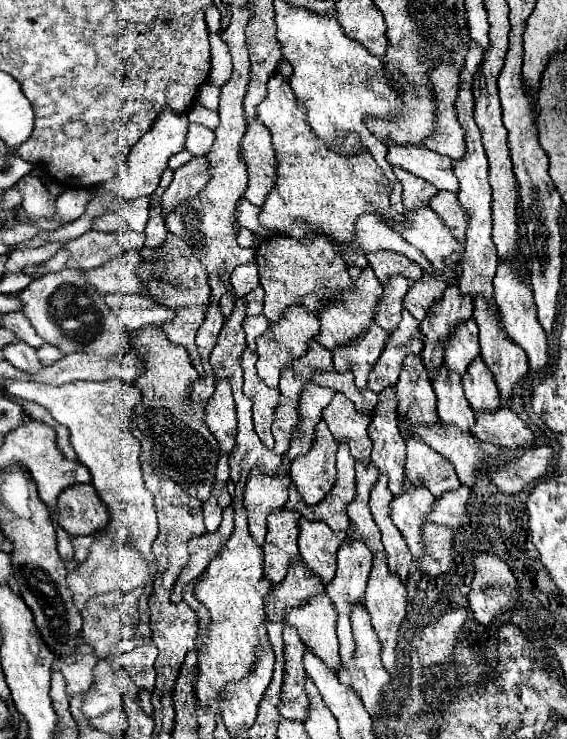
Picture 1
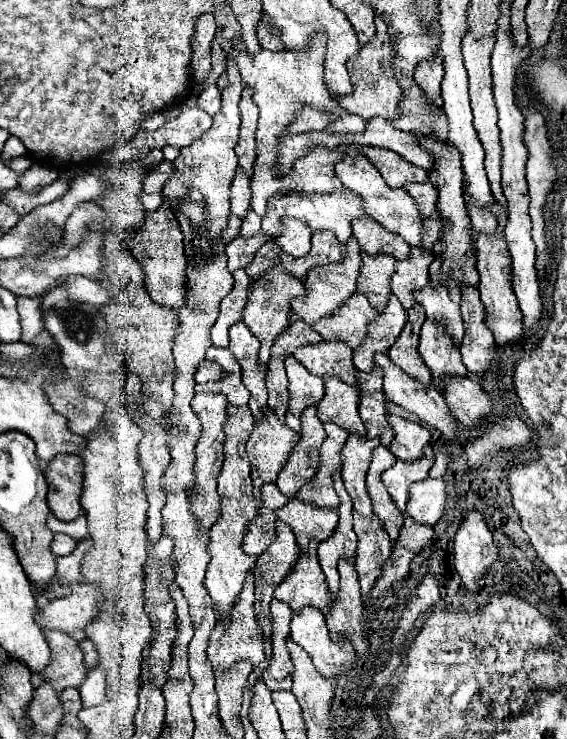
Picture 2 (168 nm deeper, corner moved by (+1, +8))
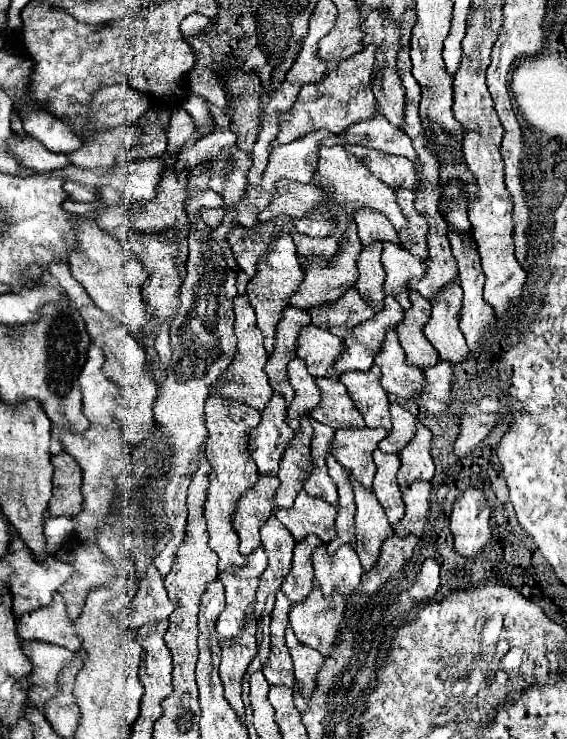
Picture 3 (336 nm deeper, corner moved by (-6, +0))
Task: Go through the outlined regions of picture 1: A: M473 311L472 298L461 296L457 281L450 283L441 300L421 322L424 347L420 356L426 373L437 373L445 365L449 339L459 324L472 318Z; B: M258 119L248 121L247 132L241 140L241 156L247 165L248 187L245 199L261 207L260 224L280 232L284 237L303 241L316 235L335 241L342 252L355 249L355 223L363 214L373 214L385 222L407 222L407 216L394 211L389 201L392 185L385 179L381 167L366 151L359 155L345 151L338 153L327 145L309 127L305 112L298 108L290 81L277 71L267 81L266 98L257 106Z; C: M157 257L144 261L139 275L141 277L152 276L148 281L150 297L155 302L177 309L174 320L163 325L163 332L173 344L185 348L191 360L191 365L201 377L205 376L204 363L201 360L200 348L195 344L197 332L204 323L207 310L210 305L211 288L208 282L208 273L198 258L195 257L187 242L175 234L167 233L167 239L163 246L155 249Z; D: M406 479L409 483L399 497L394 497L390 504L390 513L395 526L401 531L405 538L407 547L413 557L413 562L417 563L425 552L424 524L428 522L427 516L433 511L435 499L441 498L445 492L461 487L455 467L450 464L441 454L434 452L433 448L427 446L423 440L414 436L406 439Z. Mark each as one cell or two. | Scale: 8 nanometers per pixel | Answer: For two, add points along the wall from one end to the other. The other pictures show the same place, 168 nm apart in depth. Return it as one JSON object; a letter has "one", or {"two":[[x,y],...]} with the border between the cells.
{"A":"one","B":{"two":[[258,118],[270,133],[272,148],[277,162],[276,181],[262,203],[262,207]]},"C":"one","D":{"two":[[409,484],[417,487],[424,486],[436,498]]}}

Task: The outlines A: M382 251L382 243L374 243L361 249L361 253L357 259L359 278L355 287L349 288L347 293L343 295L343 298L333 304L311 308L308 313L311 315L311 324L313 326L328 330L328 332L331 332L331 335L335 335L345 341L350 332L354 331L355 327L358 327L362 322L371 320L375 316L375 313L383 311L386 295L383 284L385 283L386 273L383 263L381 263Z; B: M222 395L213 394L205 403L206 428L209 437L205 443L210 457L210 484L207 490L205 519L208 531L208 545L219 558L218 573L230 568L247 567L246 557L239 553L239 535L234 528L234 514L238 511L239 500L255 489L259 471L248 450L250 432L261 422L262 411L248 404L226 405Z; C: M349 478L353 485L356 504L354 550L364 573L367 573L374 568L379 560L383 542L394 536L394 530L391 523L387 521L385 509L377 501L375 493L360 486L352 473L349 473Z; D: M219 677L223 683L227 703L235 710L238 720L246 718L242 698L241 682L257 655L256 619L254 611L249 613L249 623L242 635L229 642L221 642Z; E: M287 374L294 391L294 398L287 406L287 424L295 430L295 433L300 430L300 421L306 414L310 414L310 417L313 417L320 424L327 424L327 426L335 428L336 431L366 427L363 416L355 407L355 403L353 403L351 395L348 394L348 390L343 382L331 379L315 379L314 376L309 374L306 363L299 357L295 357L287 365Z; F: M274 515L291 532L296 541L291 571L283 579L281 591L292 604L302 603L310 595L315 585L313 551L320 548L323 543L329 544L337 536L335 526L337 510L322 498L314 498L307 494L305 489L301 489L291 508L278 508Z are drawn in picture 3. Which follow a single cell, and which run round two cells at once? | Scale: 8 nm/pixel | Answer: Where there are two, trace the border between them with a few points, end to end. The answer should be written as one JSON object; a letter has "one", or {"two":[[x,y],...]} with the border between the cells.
{"A":{"two":[[354,287],[365,300],[375,312]]},"B":"one","C":"one","D":"one","E":{"two":[[316,379],[314,382],[320,392],[320,397],[310,413]]},"F":{"two":[[296,542],[309,534],[316,535],[323,542]]}}

